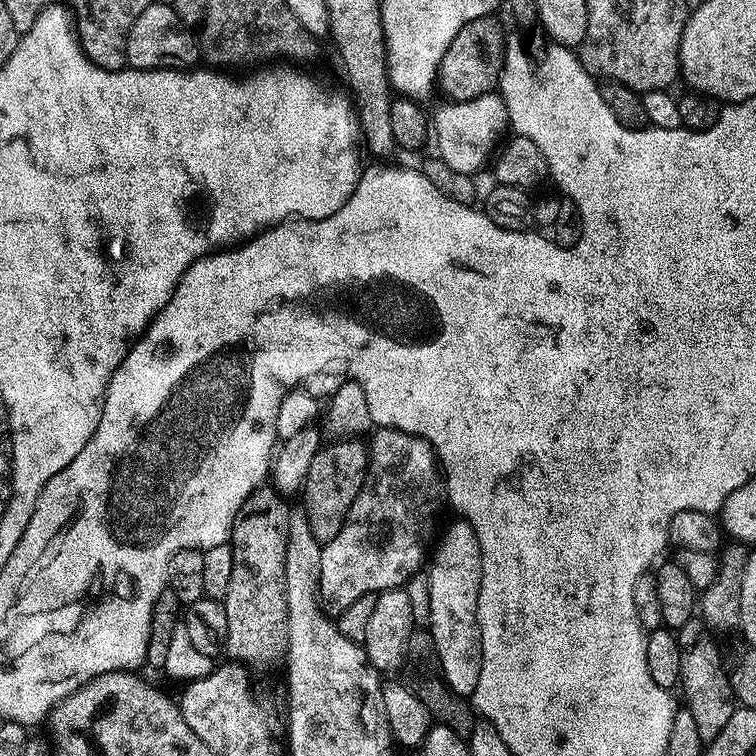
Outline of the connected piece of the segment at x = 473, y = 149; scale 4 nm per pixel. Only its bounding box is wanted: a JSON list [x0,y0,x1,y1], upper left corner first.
[430,91,510,174]

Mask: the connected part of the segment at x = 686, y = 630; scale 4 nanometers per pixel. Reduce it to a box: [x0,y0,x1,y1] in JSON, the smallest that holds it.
[678,618,738,742]

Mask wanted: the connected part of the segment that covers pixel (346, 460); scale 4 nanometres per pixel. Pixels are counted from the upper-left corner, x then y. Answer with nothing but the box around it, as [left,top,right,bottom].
[302,438,368,546]

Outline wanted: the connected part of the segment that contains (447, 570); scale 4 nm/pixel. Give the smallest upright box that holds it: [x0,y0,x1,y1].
[426,518,482,698]

